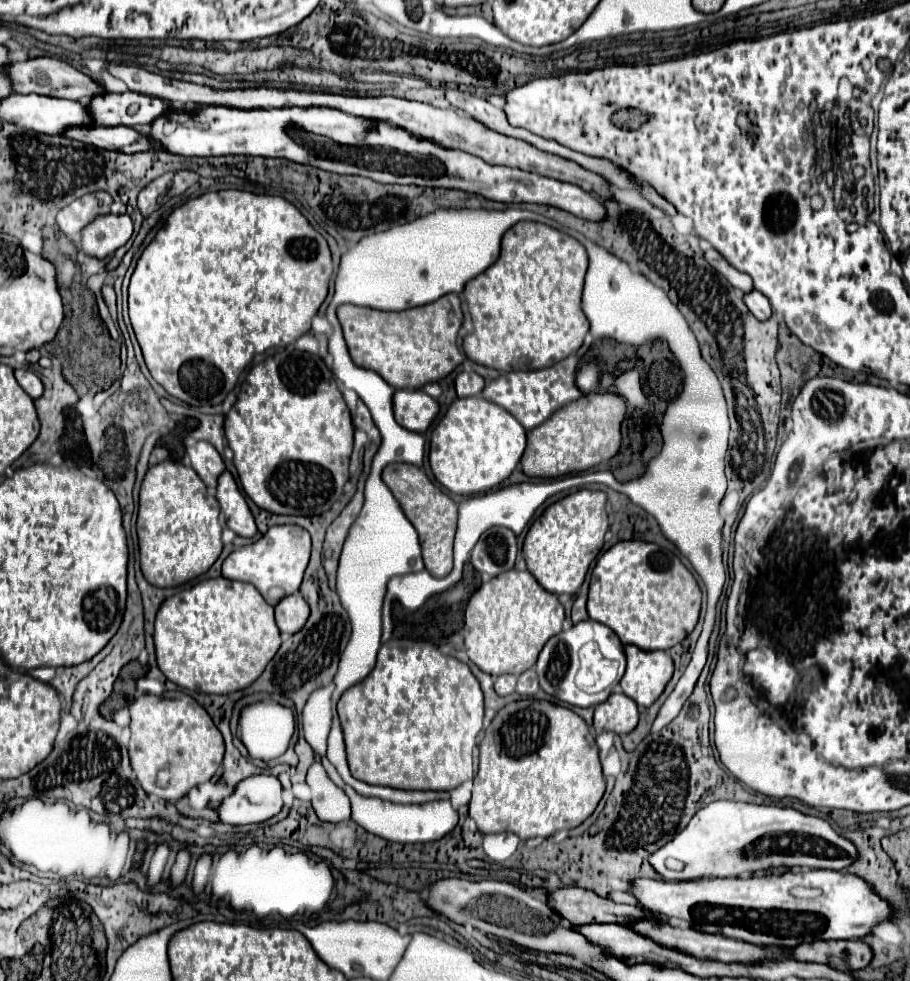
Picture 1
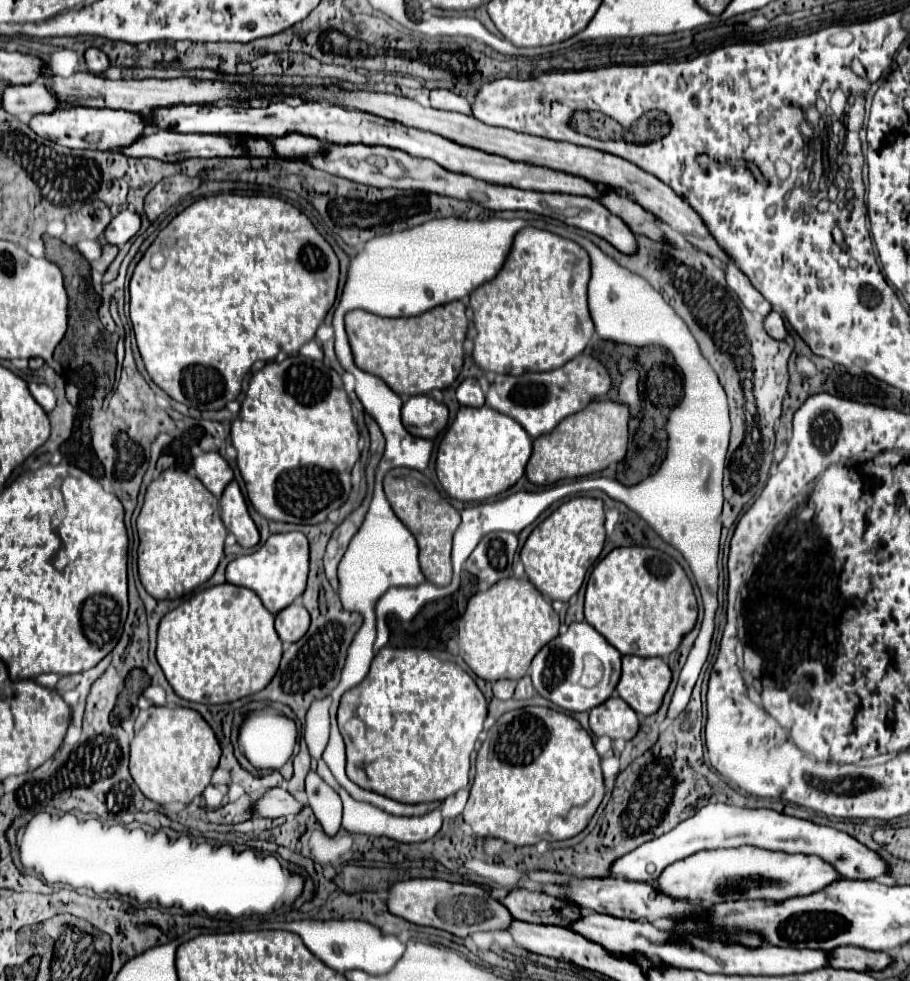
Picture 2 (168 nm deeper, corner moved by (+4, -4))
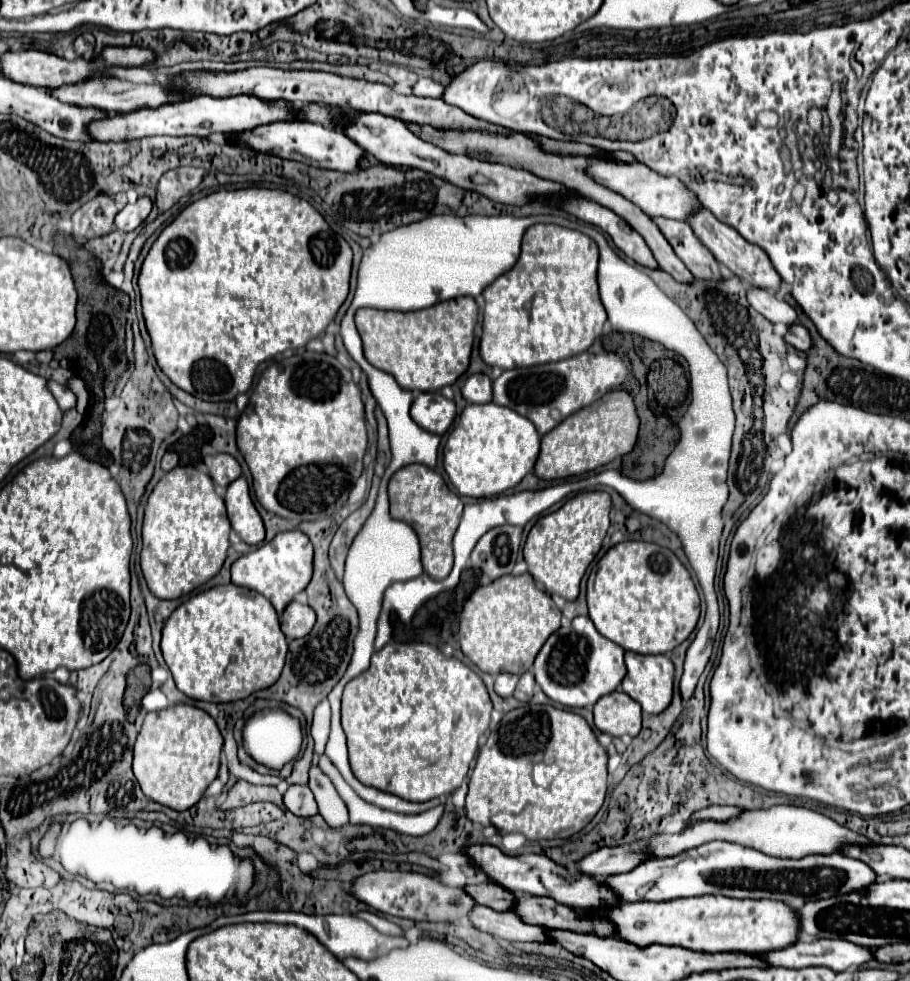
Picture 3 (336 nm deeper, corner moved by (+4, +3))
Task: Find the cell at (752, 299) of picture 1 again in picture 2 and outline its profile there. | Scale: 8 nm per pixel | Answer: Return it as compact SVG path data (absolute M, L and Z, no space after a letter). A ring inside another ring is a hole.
M772 310L772 312L770 312L770 316L766 316L766 318L764 318L764 330L766 330L772 338L778 338L778 340L786 338L784 320L782 320L782 316L780 316L776 310Z

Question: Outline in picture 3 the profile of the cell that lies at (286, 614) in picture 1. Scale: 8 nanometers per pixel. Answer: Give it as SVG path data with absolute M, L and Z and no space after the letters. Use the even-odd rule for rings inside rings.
M292 601L284 613L280 615L280 627L284 631L284 635L292 641L292 639L300 639L304 635L310 633L310 629L316 623L316 613L310 605L302 605L298 601Z

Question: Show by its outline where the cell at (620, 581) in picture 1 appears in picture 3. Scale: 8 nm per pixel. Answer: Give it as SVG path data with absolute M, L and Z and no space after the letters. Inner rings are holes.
M624 541L608 549L588 579L588 609L596 629L626 651L670 653L696 627L700 597L688 569L666 547Z

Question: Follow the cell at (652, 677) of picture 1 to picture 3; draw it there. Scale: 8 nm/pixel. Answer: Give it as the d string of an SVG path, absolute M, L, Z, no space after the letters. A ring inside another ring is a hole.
M626 653L628 673L622 681L622 691L640 703L644 713L658 715L670 701L674 691L674 665L666 655Z

